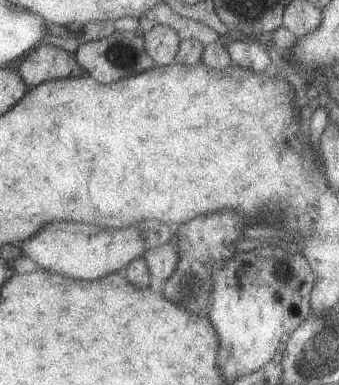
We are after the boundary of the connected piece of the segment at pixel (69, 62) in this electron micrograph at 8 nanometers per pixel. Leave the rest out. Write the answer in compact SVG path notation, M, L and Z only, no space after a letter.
M48 43L32 50L25 58L18 72L31 89L51 80L86 76L75 53L65 52Z

